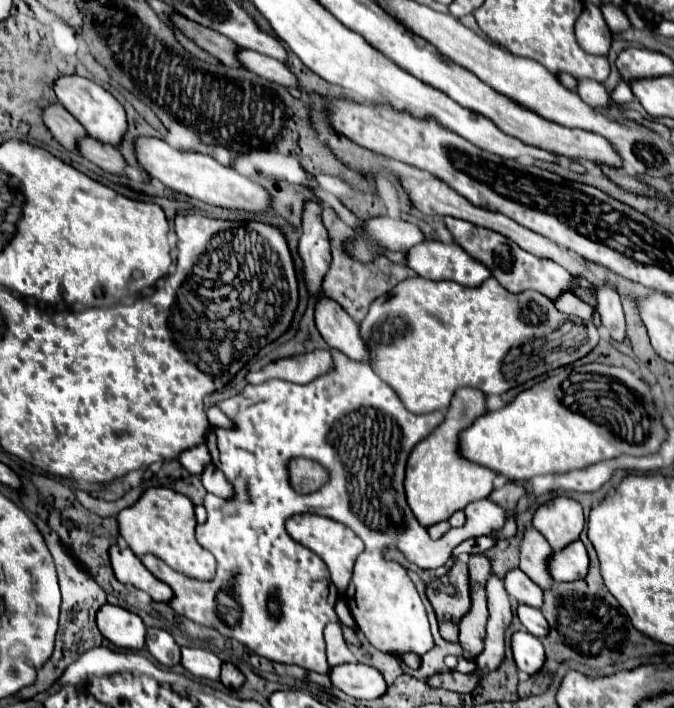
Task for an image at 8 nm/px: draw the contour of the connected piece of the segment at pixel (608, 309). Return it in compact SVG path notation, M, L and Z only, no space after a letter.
M601 289L597 293L597 313L601 315L603 327L609 331L611 339L623 341L625 339L625 315L621 307L621 299L613 289Z

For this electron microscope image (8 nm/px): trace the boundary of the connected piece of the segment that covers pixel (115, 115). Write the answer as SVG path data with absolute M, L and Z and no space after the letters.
M79 75L57 77L53 83L53 89L59 103L85 127L87 135L93 135L95 139L101 139L114 147L121 143L121 137L127 131L127 119L121 103L109 91L105 91L101 85L93 83L91 79L85 79Z

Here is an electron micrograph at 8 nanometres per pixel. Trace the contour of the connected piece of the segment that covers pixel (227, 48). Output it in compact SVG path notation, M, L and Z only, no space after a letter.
M169 15L169 21L187 37L191 39L193 43L197 43L197 47L201 47L203 51L207 51L209 55L213 55L215 59L219 59L223 65L227 67L237 67L241 69L241 65L237 65L237 61L233 59L233 51L237 51L237 45L227 39L225 35L209 29L209 27L203 27L203 25L197 25L189 19L185 19L183 15Z

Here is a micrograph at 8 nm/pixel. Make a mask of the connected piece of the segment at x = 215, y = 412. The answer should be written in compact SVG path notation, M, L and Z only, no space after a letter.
M211 407L207 411L207 417L209 417L211 427L227 427L227 429L233 427L233 421L227 415L223 415L223 411L219 407Z

